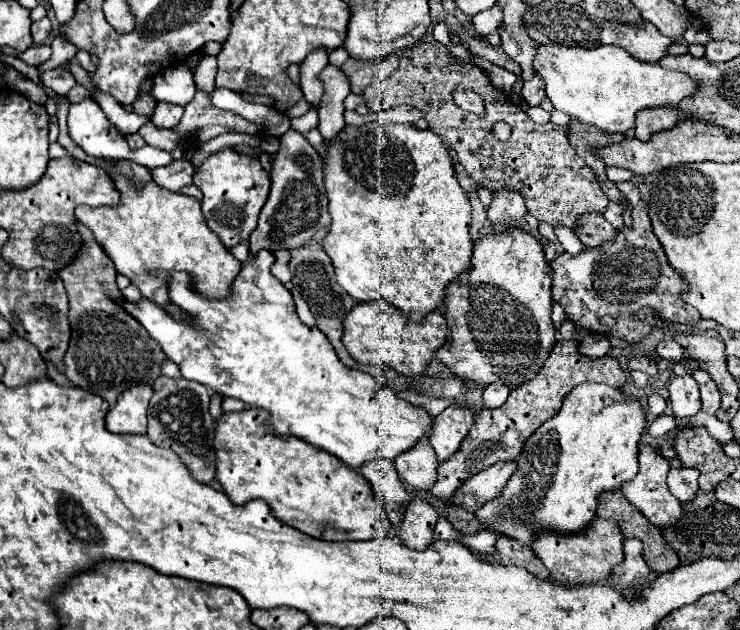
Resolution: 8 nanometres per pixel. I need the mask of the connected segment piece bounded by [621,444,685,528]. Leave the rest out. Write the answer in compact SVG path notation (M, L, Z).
M641 446L639 450L639 474L625 484L625 488L621 488L623 496L657 528L665 528L671 526L675 522L685 520L685 508L683 502L679 502L667 488L667 470L669 470L669 462L665 458L661 458L651 446Z

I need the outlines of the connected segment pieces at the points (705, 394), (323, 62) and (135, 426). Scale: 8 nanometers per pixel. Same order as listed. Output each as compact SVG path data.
M693 370L691 374L693 374L693 378L697 380L699 390L701 390L703 412L707 412L707 414L715 414L715 412L719 410L719 404L721 404L721 398L719 398L719 392L717 392L717 386L715 386L713 380L709 378L709 374L703 372L703 370Z
M313 50L299 68L299 86L303 90L305 100L317 110L319 100L323 96L323 82L319 74L327 66L327 52L325 50Z
M133 386L117 398L117 406L105 416L105 428L113 434L147 434L147 406L153 396L149 386Z

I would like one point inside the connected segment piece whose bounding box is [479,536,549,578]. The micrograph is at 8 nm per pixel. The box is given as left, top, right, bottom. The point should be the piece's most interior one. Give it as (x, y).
(510, 552)

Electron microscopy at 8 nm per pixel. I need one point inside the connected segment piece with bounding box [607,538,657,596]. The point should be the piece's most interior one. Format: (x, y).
(633, 570)

